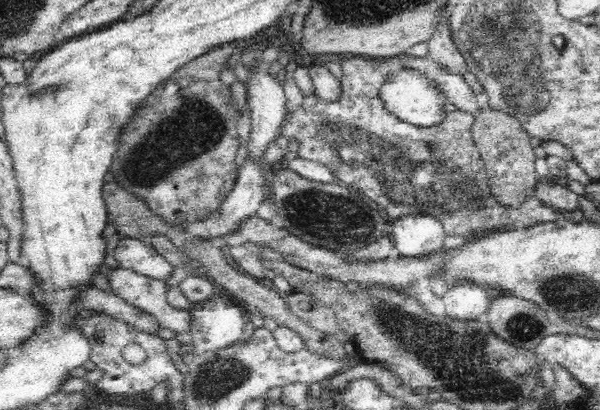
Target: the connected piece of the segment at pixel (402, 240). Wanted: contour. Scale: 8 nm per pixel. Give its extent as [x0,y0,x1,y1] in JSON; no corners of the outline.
[389,216,445,260]

